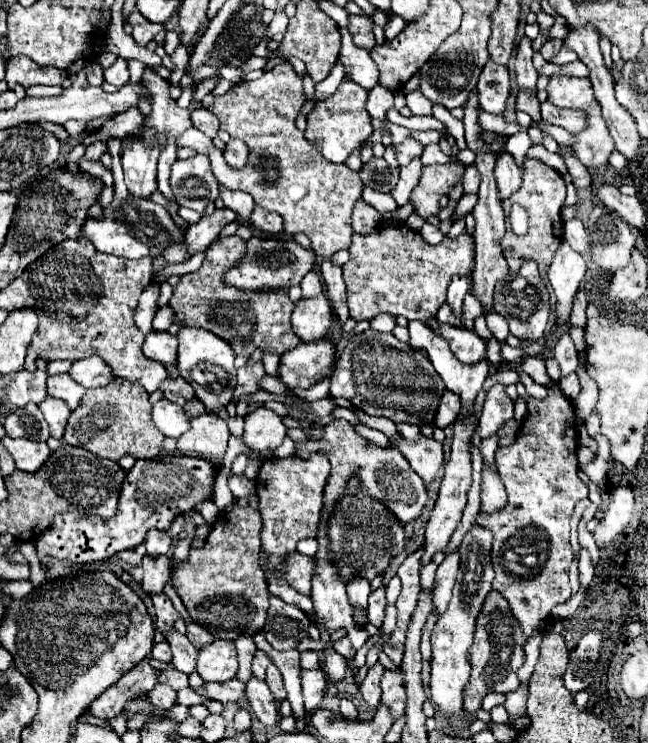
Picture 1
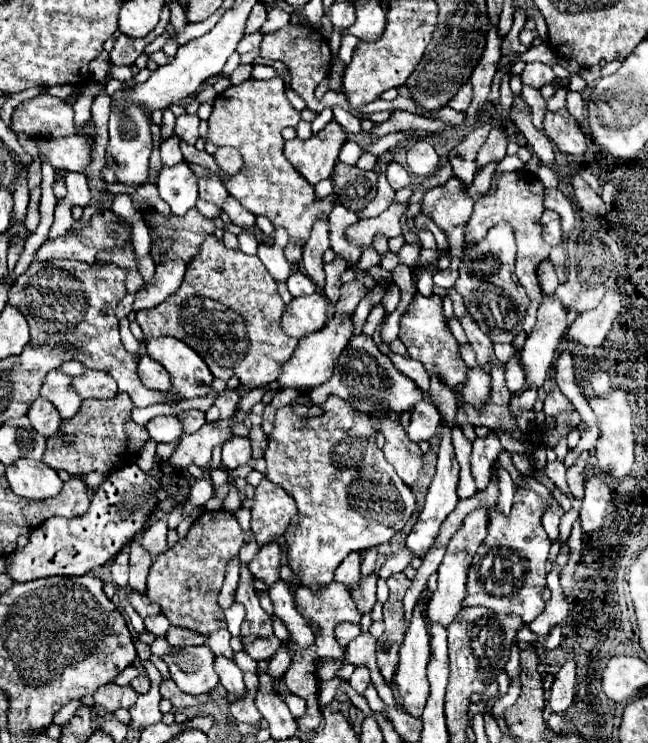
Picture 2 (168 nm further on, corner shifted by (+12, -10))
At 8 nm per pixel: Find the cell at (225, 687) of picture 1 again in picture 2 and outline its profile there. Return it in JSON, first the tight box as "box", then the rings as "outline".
{"box":[161,680,211,708],"outline":[[[163,680],[161,682],[161,696],[167,698],[173,706],[177,708],[187,708],[187,706],[199,706],[199,704],[207,704],[211,700],[209,694],[199,694],[199,696],[191,696],[191,694],[185,694],[177,688],[177,684],[173,680]]]}

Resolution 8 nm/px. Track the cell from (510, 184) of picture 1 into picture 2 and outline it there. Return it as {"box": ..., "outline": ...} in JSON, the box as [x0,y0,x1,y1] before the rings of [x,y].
{"box":[477,128,507,168],"outline":[[[493,128],[489,132],[487,142],[481,146],[479,156],[477,156],[477,168],[485,168],[491,162],[501,162],[507,154],[505,154],[505,146],[507,146],[507,138],[505,132],[501,128]]]}

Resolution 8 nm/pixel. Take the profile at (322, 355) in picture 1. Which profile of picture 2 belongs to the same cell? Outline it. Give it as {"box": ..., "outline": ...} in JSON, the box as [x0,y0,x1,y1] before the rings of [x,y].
{"box":[277,318,353,390],"outline":[[[331,318],[325,324],[325,328],[301,338],[293,356],[281,366],[281,374],[277,378],[281,388],[309,388],[311,390],[315,386],[321,386],[325,380],[329,380],[333,376],[335,362],[337,362],[341,350],[347,346],[351,334],[353,334],[353,326],[351,326],[349,318],[345,318],[345,320]]]}

